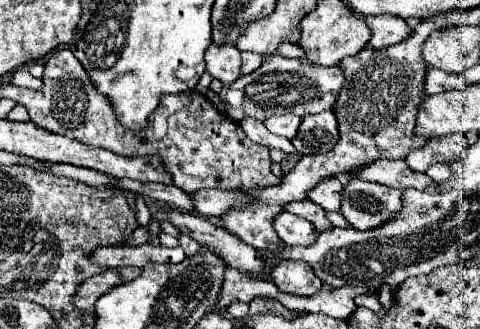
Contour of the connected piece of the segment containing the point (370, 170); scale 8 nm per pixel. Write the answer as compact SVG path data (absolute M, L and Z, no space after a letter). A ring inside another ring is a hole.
M377 159L377 161L365 165L365 169L351 173L351 177L359 177L363 181L381 183L381 185L395 187L395 189L407 189L407 187L425 189L427 185L433 183L425 173L411 171L403 159L399 159L399 161Z

